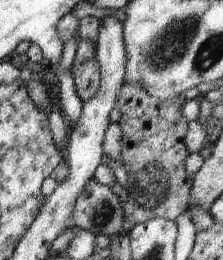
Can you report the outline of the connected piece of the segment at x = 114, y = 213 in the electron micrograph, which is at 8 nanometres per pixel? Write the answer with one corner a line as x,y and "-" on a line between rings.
94,176
91,177
79,193
72,212
72,222
77,228
92,232
96,237
120,234
122,227
128,227
124,216
123,205
111,187
101,184

